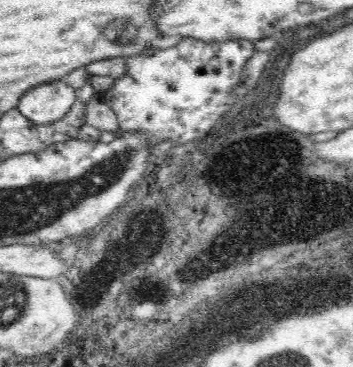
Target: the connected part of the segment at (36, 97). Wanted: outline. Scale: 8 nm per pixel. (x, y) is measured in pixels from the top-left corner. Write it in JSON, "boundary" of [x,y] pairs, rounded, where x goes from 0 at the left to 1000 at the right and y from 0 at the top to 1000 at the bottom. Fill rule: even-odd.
{"boundary":[[[164,215],[76,245],[51,275],[48,297],[105,343],[142,343],[176,327],[215,272],[210,240]]]}

